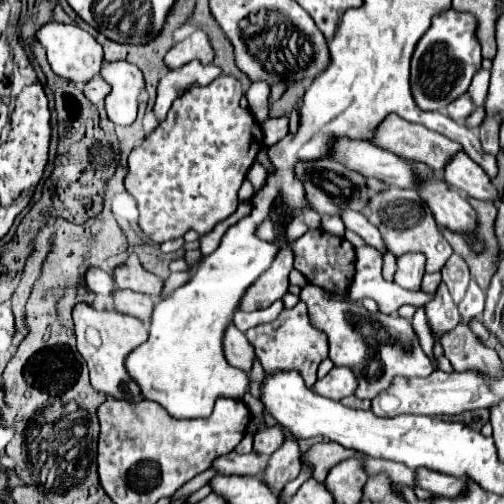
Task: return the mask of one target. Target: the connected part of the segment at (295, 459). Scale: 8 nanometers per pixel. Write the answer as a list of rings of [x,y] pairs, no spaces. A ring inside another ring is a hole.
[[[285,440],[281,448],[277,448],[271,454],[265,472],[261,474],[261,480],[273,492],[279,492],[287,482],[295,480],[299,472],[301,472],[301,450],[295,440]]]

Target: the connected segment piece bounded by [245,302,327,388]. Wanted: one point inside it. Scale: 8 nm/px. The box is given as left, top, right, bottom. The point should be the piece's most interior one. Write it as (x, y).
(289, 343)

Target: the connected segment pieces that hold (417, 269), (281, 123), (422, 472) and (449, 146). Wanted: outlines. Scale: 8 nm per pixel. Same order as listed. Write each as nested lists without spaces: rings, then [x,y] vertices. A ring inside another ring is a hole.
[[[409,252],[397,258],[395,282],[407,290],[419,290],[421,276],[425,274],[425,256],[421,252]]]
[[[281,116],[281,118],[273,118],[271,122],[265,122],[263,126],[263,140],[265,140],[265,144],[267,146],[273,146],[273,144],[277,144],[281,138],[285,138],[287,136],[287,132],[289,132],[289,118],[287,116]]]
[[[417,468],[415,482],[419,488],[429,490],[437,496],[457,496],[457,492],[461,492],[461,478],[443,472],[433,472],[429,468]]]
[[[389,114],[379,126],[377,130],[373,132],[373,144],[405,158],[405,160],[419,160],[419,162],[425,162],[437,176],[441,176],[439,172],[443,172],[443,166],[447,164],[449,156],[453,156],[455,152],[461,150],[461,146],[457,142],[451,142],[449,138],[441,136],[439,132],[433,132],[425,126],[419,126],[419,124],[411,124],[407,120],[403,120],[401,116],[397,114]]]

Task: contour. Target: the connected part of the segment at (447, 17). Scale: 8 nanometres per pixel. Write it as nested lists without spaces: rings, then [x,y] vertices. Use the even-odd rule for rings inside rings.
[[[443,12],[433,18],[429,32],[417,42],[411,58],[411,94],[421,110],[441,112],[467,92],[473,74],[481,68],[481,46],[473,36],[475,20],[459,12]]]

